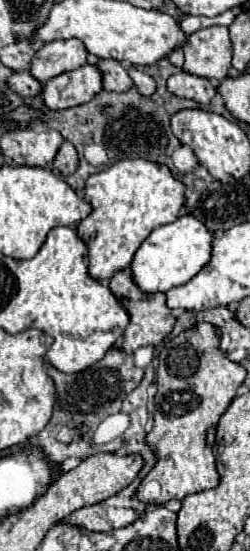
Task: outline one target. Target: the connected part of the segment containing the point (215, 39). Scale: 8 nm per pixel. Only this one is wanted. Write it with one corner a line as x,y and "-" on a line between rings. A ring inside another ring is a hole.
207,27
189,35
183,47
185,63
183,71
205,77
209,81
221,81
229,75
233,47
227,27

